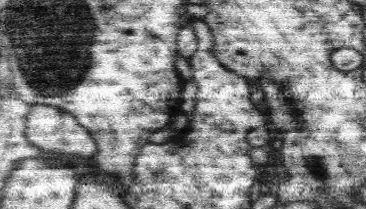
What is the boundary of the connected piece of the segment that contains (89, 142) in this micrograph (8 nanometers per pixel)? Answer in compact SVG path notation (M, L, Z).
M32 104L25 119L25 136L30 144L52 153L72 153L80 157L97 154L96 140L72 114L54 106Z

